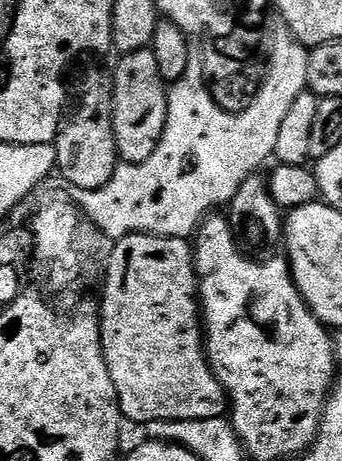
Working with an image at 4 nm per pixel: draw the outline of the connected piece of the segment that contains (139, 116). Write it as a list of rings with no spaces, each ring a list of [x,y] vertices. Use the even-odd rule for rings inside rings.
[[[148,48],[117,59],[118,67],[112,70],[114,79],[114,135],[118,145],[118,157],[122,162],[143,162],[156,152],[160,136],[164,132],[168,104],[167,83],[160,76],[156,56]]]

